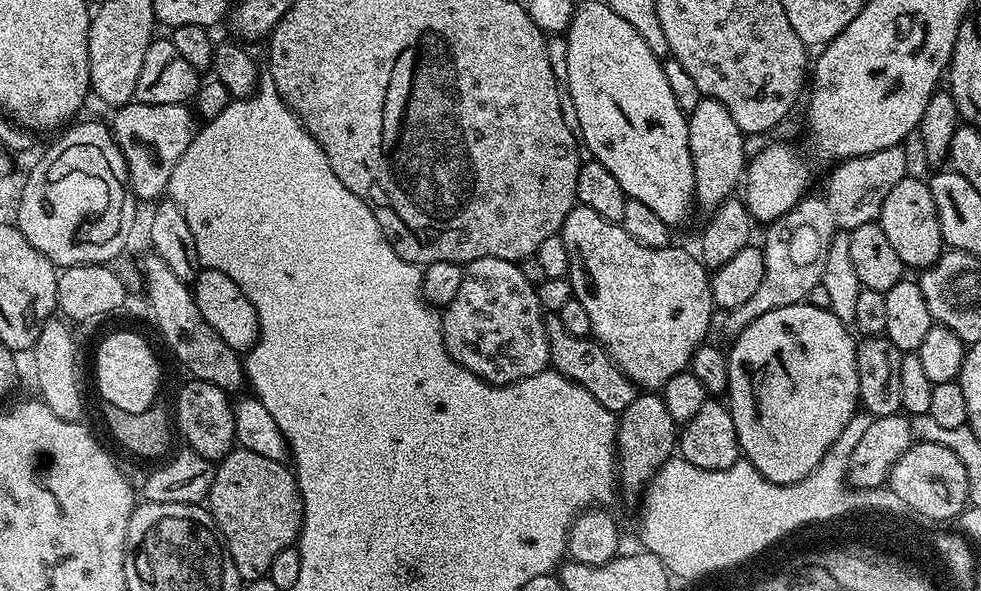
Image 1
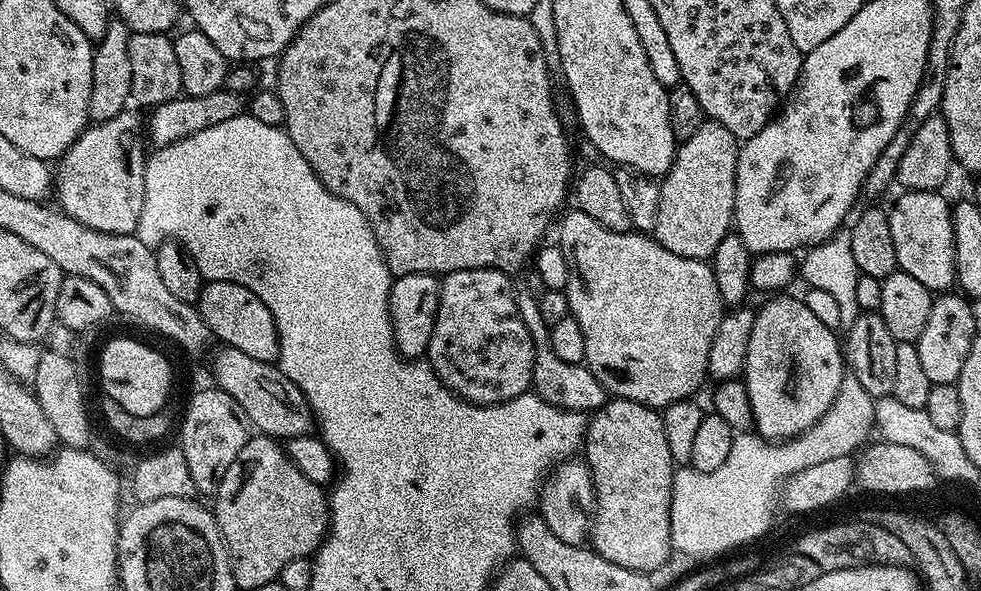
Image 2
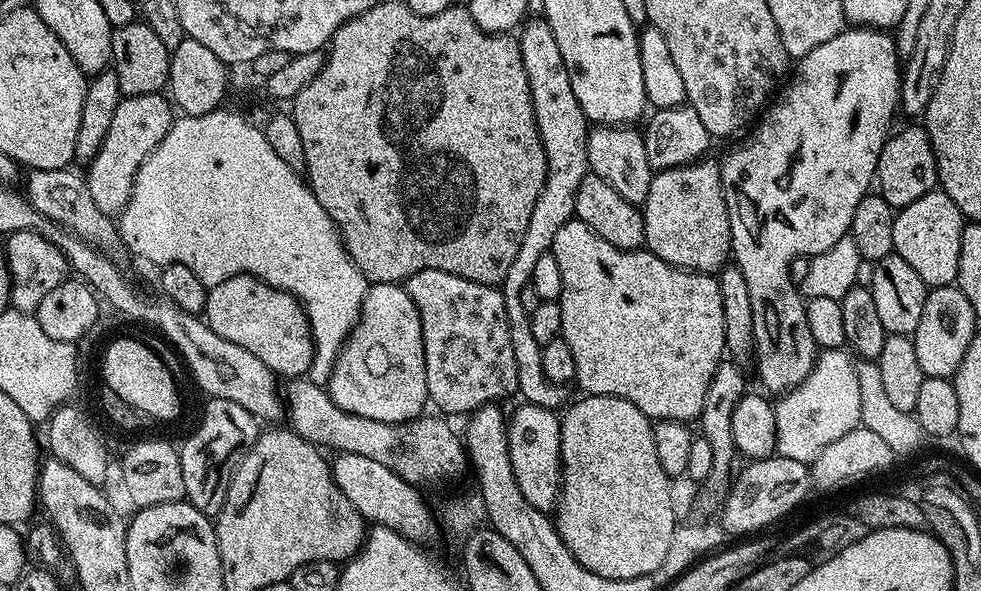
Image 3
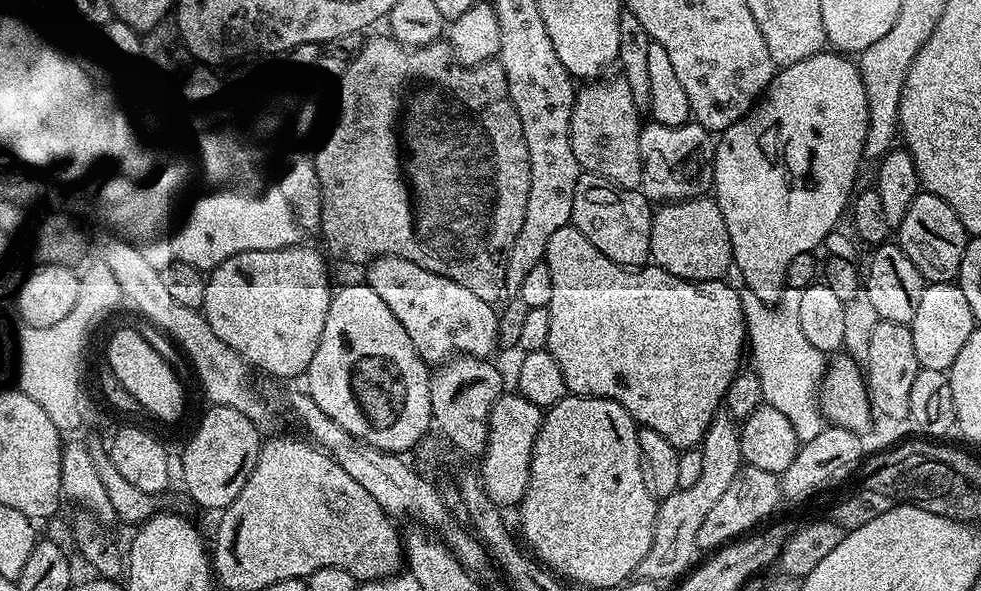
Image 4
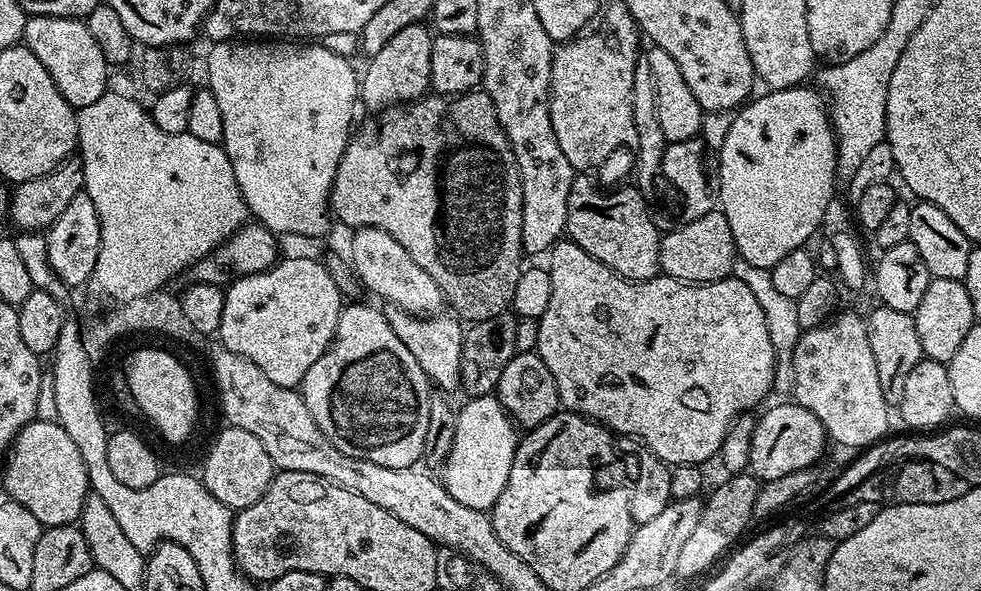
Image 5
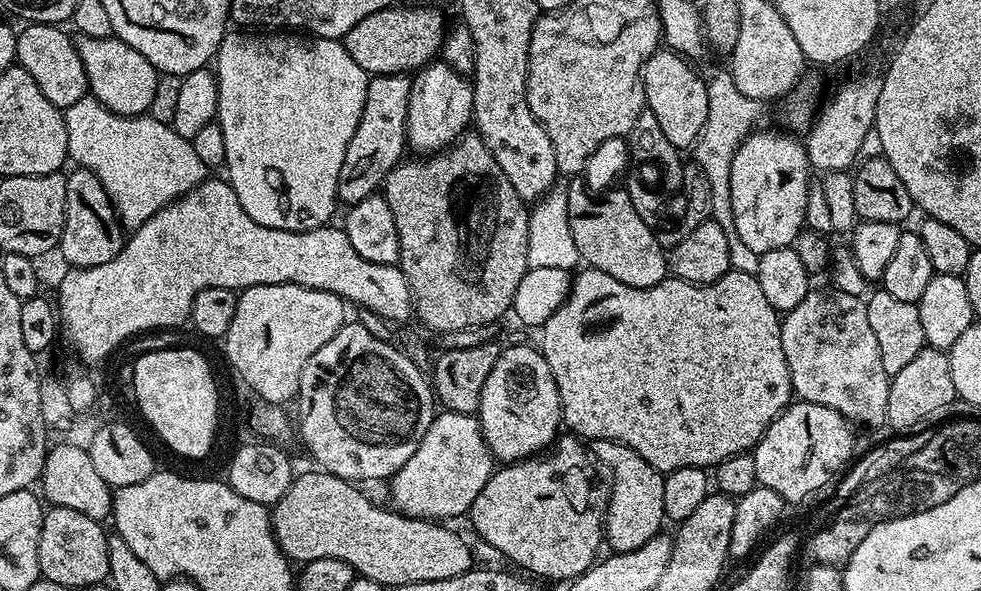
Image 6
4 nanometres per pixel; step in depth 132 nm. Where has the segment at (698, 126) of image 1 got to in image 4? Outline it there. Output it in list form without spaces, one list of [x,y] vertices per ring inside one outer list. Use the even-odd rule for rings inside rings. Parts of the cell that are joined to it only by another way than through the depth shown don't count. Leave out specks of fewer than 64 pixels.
[[[699,196],[693,200],[677,200],[675,204],[661,204],[652,213],[650,230],[650,260],[653,265],[683,280],[724,280],[729,268],[733,267],[730,234],[722,218],[722,210],[715,199]]]

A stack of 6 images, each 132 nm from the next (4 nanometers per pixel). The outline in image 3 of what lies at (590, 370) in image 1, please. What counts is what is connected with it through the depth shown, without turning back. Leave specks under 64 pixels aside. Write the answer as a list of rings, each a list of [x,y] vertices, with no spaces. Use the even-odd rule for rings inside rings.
[[[543,18],[529,19],[519,29],[518,39],[522,50],[522,66],[526,66],[526,78],[530,82],[530,98],[534,102],[538,134],[546,150],[548,173],[542,186],[542,194],[538,194],[538,202],[534,202],[534,214],[530,214],[530,223],[526,225],[526,235],[522,237],[518,258],[510,262],[510,271],[506,274],[502,291],[506,302],[506,322],[510,322],[510,346],[514,346],[514,363],[518,366],[516,391],[521,397],[524,395],[523,399],[529,404],[560,410],[569,399],[569,389],[546,378],[546,370],[542,370],[542,344],[541,341],[536,341],[536,332],[532,329],[533,317],[526,310],[522,310],[520,291],[529,287],[538,258],[552,251],[554,234],[558,234],[558,230],[562,230],[562,226],[566,226],[566,222],[570,222],[576,215],[578,190],[582,186],[582,178],[590,172],[590,121],[584,117],[578,98],[574,98],[574,89],[570,87],[570,74],[566,74],[566,62],[562,62],[558,42],[554,42],[554,30],[550,30],[548,21]]]

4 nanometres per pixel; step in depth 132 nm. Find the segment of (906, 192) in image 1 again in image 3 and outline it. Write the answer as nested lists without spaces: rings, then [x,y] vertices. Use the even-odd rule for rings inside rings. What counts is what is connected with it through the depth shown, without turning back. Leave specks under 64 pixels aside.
[[[933,190],[922,194],[918,202],[910,202],[910,206],[899,209],[896,212],[894,222],[894,252],[895,255],[906,258],[910,266],[914,266],[914,271],[918,273],[918,278],[922,278],[925,284],[932,288],[941,288],[944,284],[956,284],[958,274],[958,254],[962,250],[962,230],[965,226],[965,218],[954,206],[954,202],[942,190]]]

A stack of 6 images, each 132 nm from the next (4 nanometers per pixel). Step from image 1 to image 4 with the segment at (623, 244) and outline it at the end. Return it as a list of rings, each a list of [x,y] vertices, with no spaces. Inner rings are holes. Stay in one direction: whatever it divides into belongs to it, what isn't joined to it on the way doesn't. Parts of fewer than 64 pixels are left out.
[[[574,227],[554,230],[550,234],[550,242],[546,242],[546,254],[543,263],[548,265],[550,278],[554,282],[554,291],[546,309],[548,315],[548,344],[546,351],[552,355],[554,362],[562,370],[564,387],[573,396],[601,396],[607,400],[626,406],[626,410],[636,420],[637,425],[658,430],[666,442],[678,449],[694,448],[703,440],[710,422],[721,411],[722,401],[728,388],[734,382],[737,372],[741,371],[740,359],[746,356],[746,329],[744,326],[744,311],[740,301],[740,293],[731,288],[724,280],[683,280],[666,270],[655,266],[641,266],[635,270],[616,264],[598,246],[590,246],[586,234]]]

